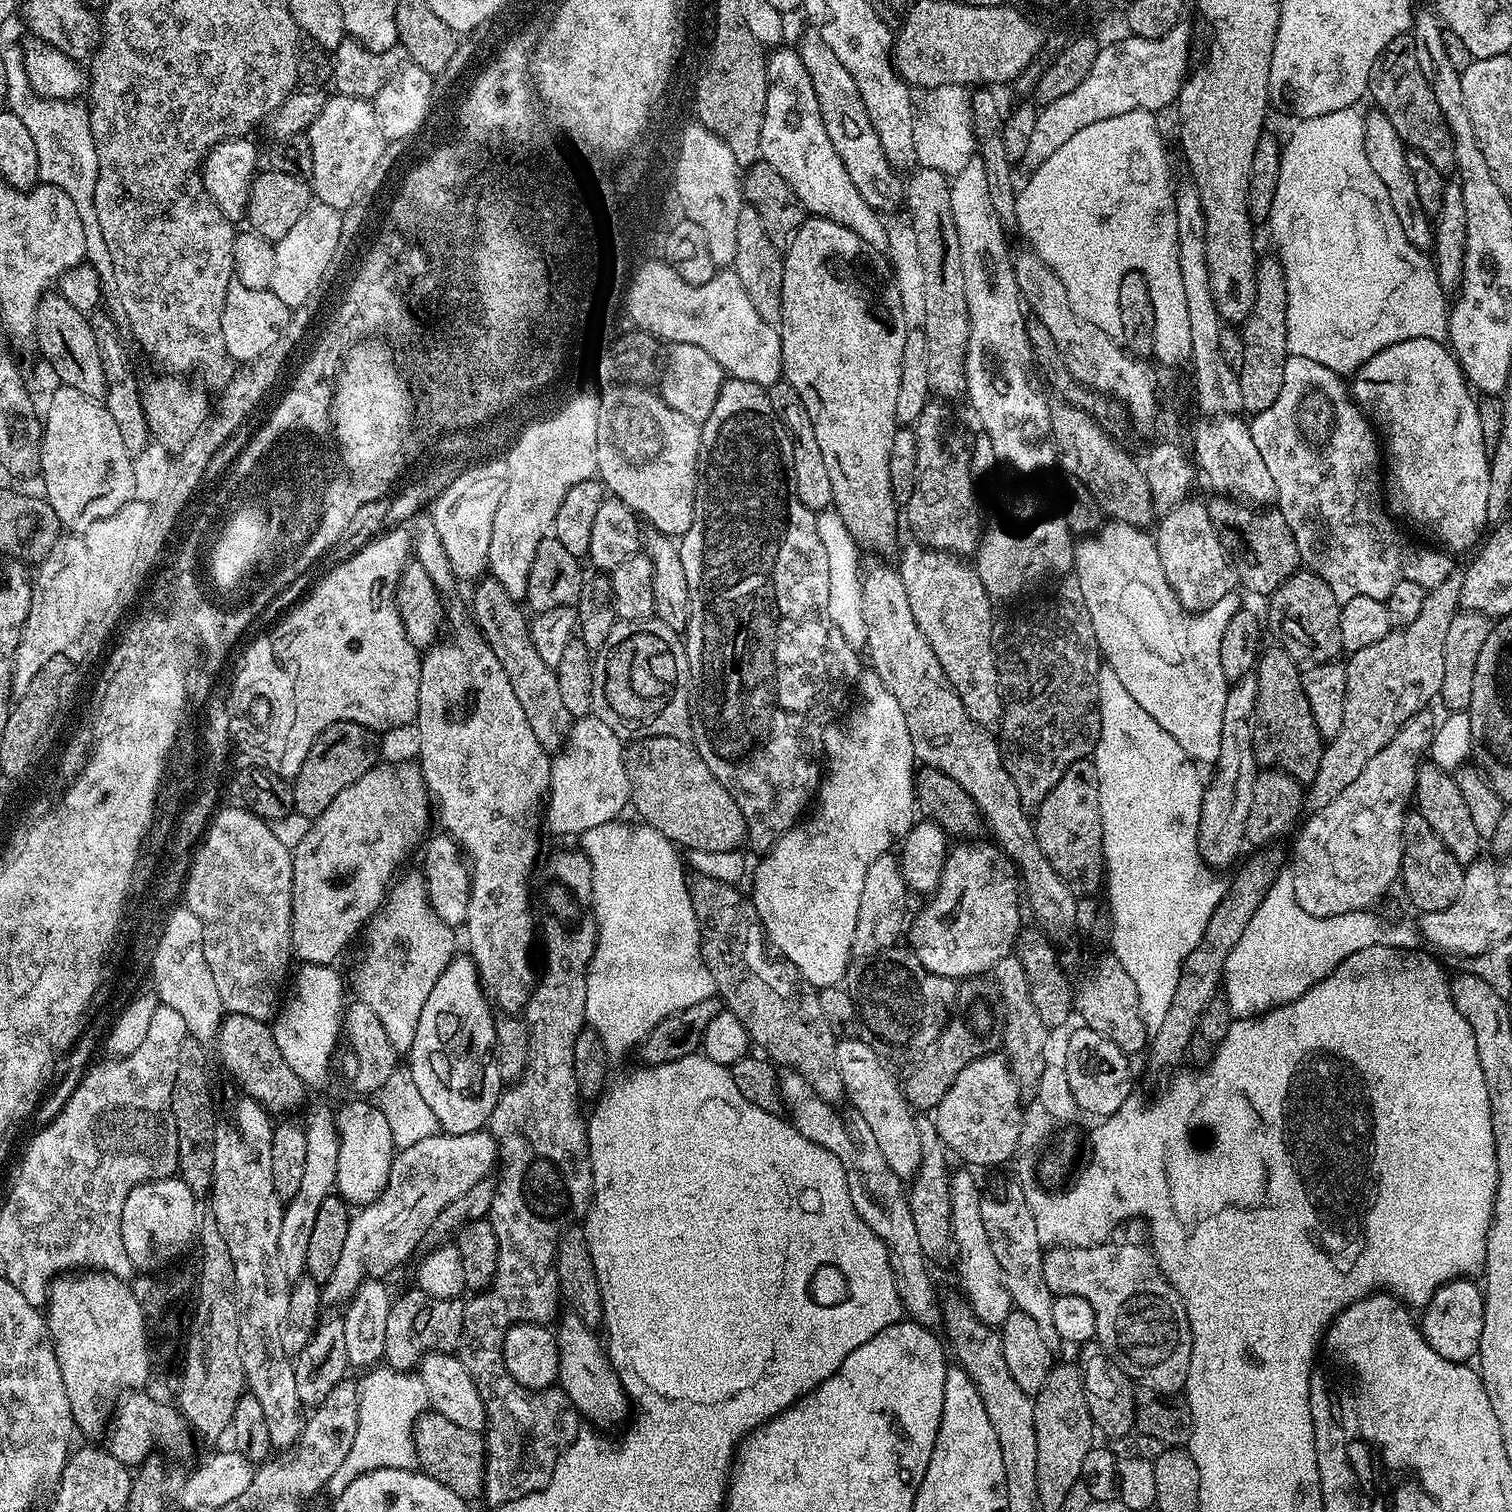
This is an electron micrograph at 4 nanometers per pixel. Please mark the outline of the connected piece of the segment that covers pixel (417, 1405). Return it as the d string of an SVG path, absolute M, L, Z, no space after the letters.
M376 1366L367 1373L368 1376L363 1381L359 1381L360 1405L358 1406L358 1434L354 1434L354 1446L350 1446L350 1454L346 1454L346 1462L334 1470L330 1478L327 1491L332 1494L339 1494L346 1490L346 1486L355 1476L361 1472L372 1472L375 1468L410 1468L415 1469L416 1447L412 1431L416 1425L416 1419L423 1412L429 1411L430 1405L428 1395L424 1390L422 1378L419 1374L412 1372L400 1372L397 1368L387 1366Z

